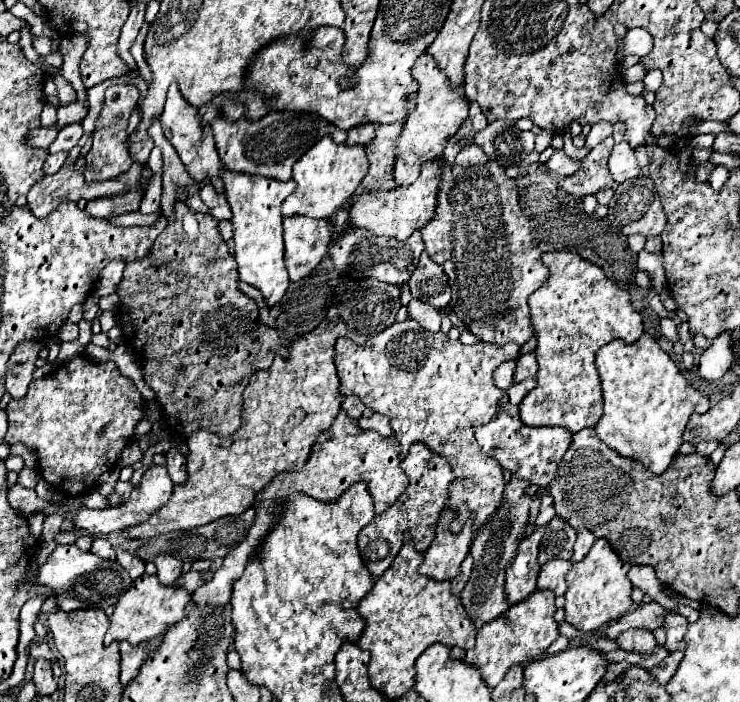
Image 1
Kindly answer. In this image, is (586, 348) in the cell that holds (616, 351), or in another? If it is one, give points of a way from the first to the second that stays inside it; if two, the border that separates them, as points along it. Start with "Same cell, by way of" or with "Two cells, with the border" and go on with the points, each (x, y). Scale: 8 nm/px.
Two cells, with the border (594, 427), (601, 419), (604, 410), (601, 379), (595, 364), (597, 352), (609, 342), (617, 340), (633, 344), (644, 333)

